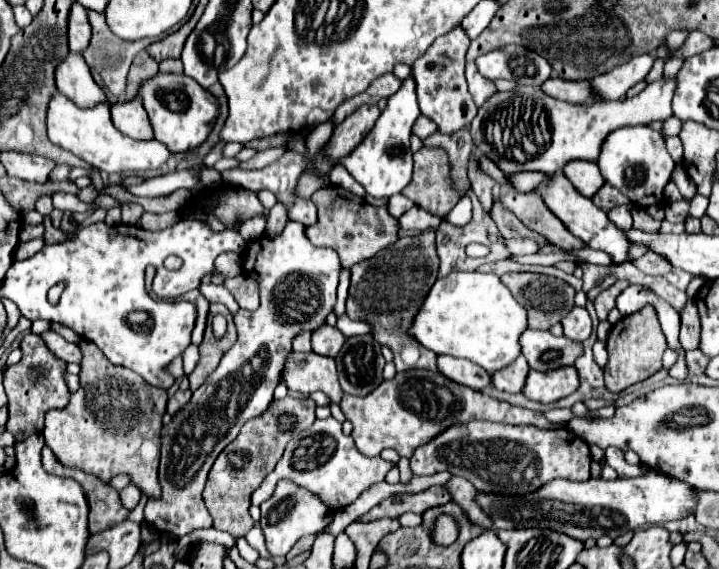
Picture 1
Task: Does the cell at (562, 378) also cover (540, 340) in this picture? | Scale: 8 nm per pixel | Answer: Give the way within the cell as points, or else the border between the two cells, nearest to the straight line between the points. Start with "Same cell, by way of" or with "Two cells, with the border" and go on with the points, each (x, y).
Two cells, with the border (530, 369), (534, 369), (535, 371), (540, 372), (547, 372), (554, 371), (555, 369), (560, 369), (563, 367), (575, 366)

